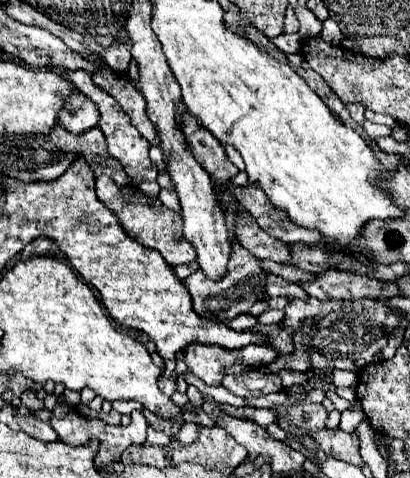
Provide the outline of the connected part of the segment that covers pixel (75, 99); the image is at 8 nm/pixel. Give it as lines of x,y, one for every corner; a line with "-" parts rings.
70,95
68,103
64,103
64,111
60,111
60,125
74,135
96,127
98,119
98,107
86,95

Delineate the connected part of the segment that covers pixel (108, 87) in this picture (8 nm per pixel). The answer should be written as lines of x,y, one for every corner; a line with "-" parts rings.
98,71
92,75
94,83
98,87
102,87
104,91
108,91
120,105
122,109
126,111
126,115
132,119
134,127
150,141
150,145
156,145
160,147
160,139
156,135
156,129
152,125
152,121
148,119
148,113
146,113
146,101
142,97
142,93
126,79
126,77
120,77
120,75
112,75
112,71

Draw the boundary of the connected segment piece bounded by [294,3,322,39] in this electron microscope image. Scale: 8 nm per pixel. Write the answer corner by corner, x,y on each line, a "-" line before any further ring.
298,3
294,5
294,9
296,9
296,17
300,21
298,35
302,39
306,39
306,37
318,37
320,31
322,31
322,23
316,19
316,15
312,11
308,11
304,5
298,5

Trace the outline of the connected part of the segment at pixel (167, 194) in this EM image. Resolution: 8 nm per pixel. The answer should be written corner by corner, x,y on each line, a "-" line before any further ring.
161,189
158,198
162,201
162,203
168,207
169,209
175,211
176,213
180,213
180,203
178,196
175,191

